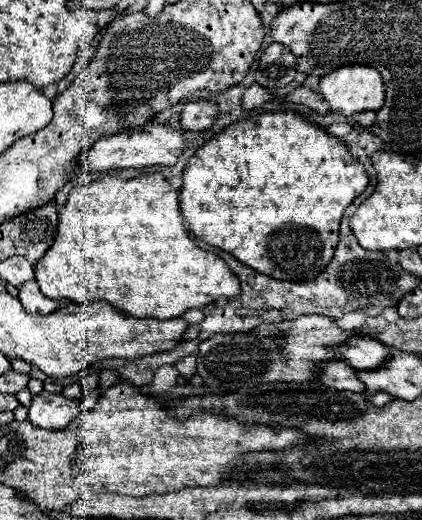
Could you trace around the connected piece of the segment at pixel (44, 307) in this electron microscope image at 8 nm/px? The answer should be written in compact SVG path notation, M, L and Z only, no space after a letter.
M28 281L20 287L20 295L18 295L22 307L28 313L38 313L38 315L50 315L52 311L56 311L60 305L64 305L62 299L48 299L40 293L36 281Z

